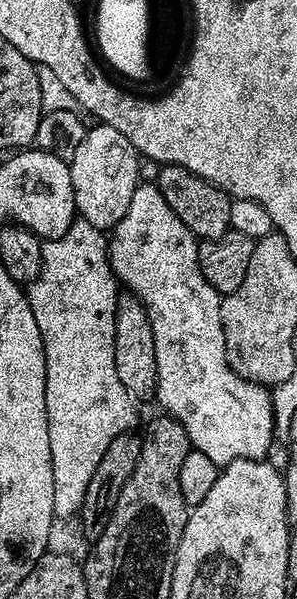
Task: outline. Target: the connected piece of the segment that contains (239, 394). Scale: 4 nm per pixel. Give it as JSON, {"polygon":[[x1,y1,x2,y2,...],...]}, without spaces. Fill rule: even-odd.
{"polygon":[[140,183,136,187,129,211,125,211,121,223,117,223,109,233,111,270,145,306,153,327,153,347,157,351,159,376,153,397,159,400,163,408,160,410,185,427,185,435,191,441,192,449,201,451,201,455,209,455,209,459,220,467,233,463,233,459,257,461,268,456,277,437,272,394,268,386,256,385,254,381,238,377,227,362,225,331,221,323,221,294,207,282,201,271,199,247,200,242,191,234,189,227,177,219,173,207,165,203,165,195,161,195,155,183]]}

